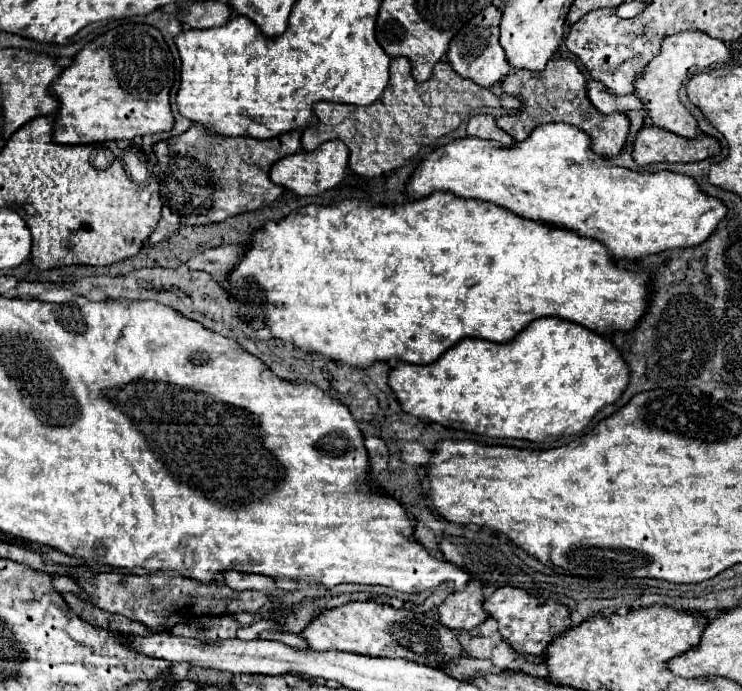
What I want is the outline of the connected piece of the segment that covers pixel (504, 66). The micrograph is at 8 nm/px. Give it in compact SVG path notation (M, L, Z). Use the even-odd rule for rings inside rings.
M490 6L490 8L482 10L478 16L474 16L474 20L470 20L470 24L458 36L454 36L454 40L450 44L450 50L446 54L446 60L452 64L452 68L456 72L460 72L460 76L470 78L484 88L490 88L494 82L502 80L512 68L506 62L504 48L498 42L500 16L502 16L502 12L496 6Z

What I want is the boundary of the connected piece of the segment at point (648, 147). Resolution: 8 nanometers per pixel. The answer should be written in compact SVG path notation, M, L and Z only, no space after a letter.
M644 126L636 134L634 160L642 166L654 162L698 162L720 152L720 142L712 136L682 138L658 126Z

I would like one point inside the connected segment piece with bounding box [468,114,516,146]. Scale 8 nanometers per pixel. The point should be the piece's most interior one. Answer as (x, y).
(482, 126)

